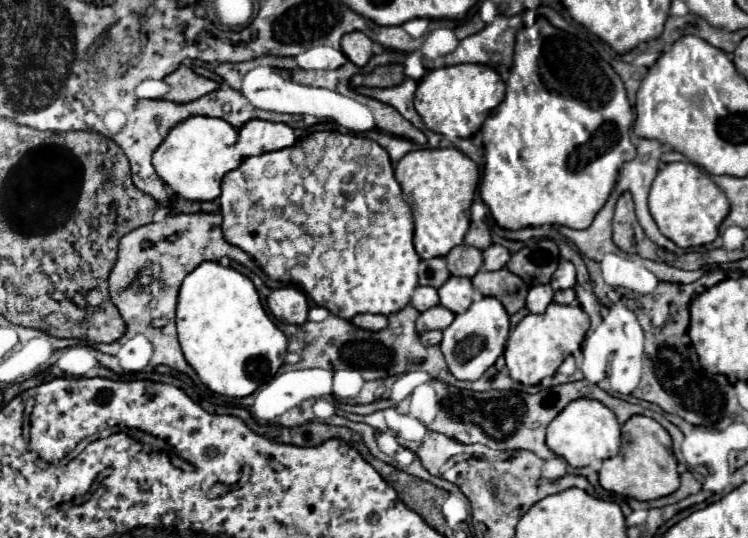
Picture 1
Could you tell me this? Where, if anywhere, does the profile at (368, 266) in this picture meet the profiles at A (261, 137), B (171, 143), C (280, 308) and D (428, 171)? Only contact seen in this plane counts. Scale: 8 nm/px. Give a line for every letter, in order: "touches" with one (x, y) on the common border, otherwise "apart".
A: touches (273, 151)
B: touches (225, 174)
C: touches (301, 291)
D: touches (412, 217)

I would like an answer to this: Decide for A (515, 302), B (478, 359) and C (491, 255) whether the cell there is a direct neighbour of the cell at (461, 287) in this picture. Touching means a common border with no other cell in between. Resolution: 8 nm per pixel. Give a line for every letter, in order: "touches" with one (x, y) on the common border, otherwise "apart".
A: touches (473, 286)
B: touches (467, 308)
C: apart

